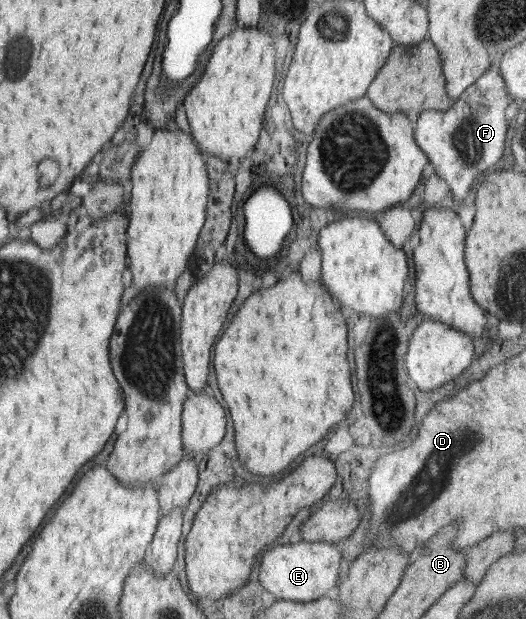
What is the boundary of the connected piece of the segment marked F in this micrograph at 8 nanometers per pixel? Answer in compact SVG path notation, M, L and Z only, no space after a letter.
M495 63L448 110L423 110L416 120L415 141L432 162L434 172L446 181L450 194L457 201L463 201L474 180L486 168L495 167L504 156L509 122L504 114L509 94L505 79Z

